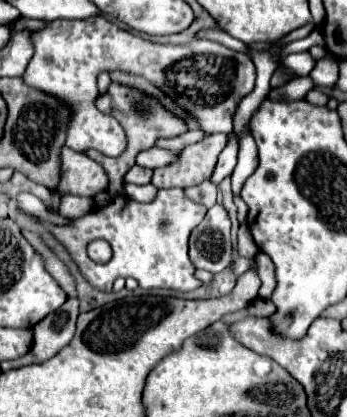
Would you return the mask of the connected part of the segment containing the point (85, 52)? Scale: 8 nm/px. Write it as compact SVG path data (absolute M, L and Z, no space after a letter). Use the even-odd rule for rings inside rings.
M105 16L97 18L87 18L87 20L53 20L47 24L43 30L33 34L33 44L35 44L35 54L23 74L23 80L33 86L41 88L45 92L57 94L57 98L63 98L69 102L73 112L73 122L69 124L67 132L67 148L75 152L85 152L89 148L95 148L103 152L105 156L119 156L127 148L127 138L125 132L113 116L107 116L95 108L95 98L99 94L97 90L97 74L99 72L111 72L111 70L127 70L133 74L143 74L151 82L155 82L163 92L169 92L169 96L175 98L177 104L181 104L187 112L191 112L197 120L201 130L207 134L223 132L231 134L233 130L233 110L237 110L241 98L249 94L255 86L255 64L247 54L229 50L217 42L209 40L191 40L187 44L157 44L151 40L145 40L141 36L135 36L131 32L121 30L113 22L109 22ZM183 68L183 78L177 78L177 70Z

